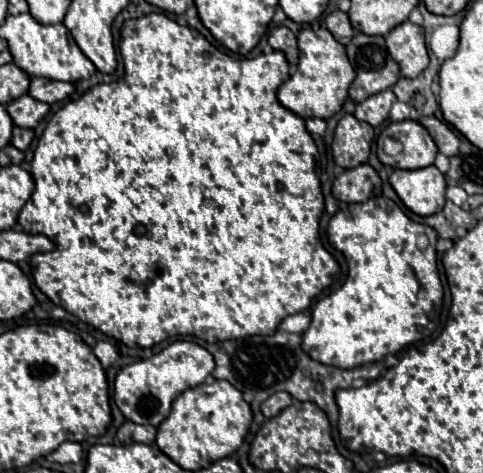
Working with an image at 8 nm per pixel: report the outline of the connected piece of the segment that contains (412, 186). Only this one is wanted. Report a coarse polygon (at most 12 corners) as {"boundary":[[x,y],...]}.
{"boundary":[[435,168],[395,170],[389,182],[419,216],[445,206]]}

